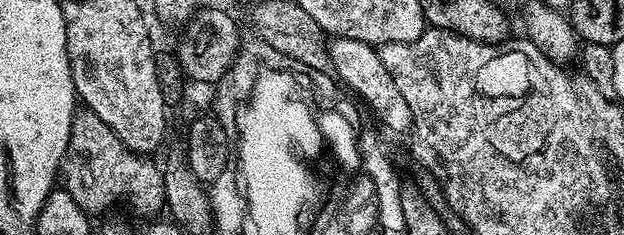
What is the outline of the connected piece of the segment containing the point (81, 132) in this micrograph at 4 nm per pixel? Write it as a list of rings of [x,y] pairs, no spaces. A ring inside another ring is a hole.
[[[78,110],[74,114],[70,141],[62,159],[60,184],[65,192],[72,194],[72,198],[76,198],[78,205],[88,214],[102,212],[105,208],[120,203],[121,200],[127,200],[140,215],[150,216],[153,212],[163,211],[166,202],[161,167],[157,163],[154,165],[150,160],[153,159],[149,155],[131,152],[130,149],[126,148],[124,142],[120,142],[120,138],[116,138],[114,131],[102,122],[94,112]]]

